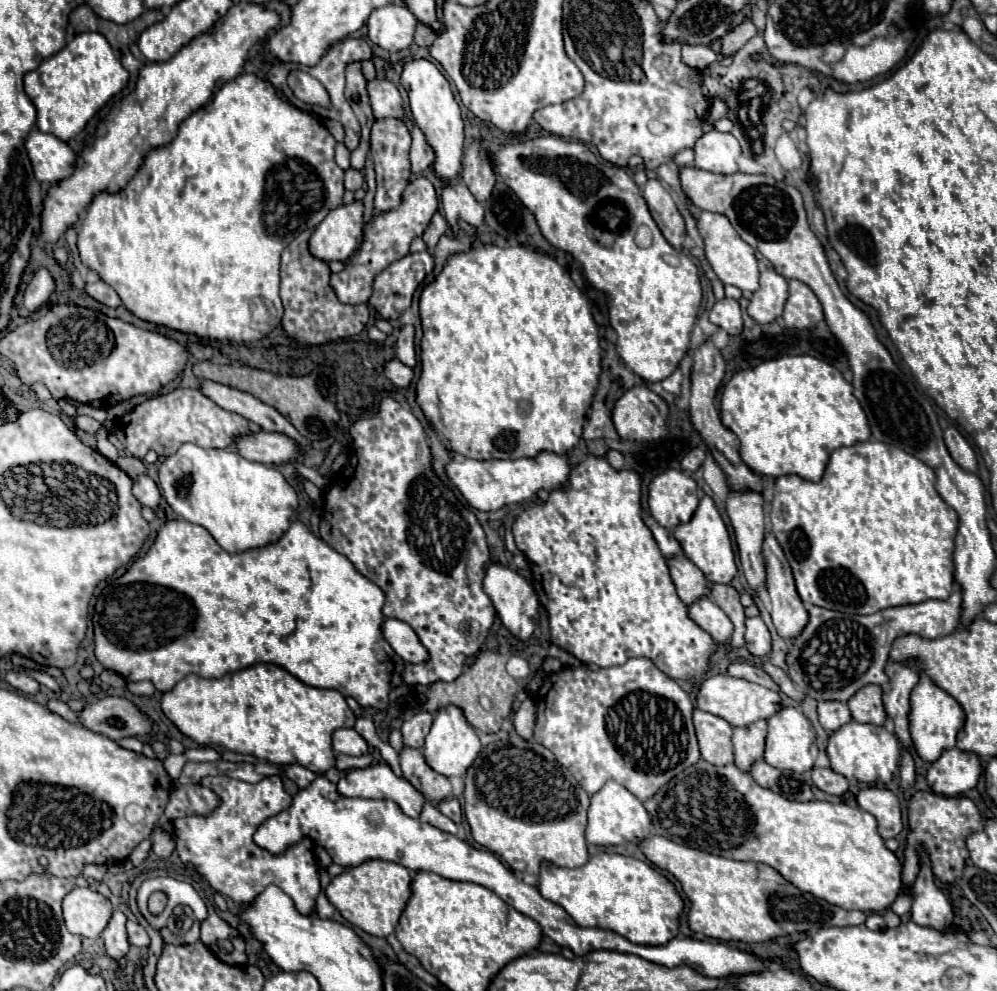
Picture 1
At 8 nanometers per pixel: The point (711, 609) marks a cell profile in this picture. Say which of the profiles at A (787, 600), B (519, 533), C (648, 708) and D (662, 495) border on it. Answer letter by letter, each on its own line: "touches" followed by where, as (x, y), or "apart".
A: apart
B: touches (701, 627)
C: apart
D: apart

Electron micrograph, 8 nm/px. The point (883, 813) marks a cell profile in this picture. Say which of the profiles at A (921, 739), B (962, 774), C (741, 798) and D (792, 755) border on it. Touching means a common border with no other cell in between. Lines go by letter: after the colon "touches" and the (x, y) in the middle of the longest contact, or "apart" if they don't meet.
A: apart
B: apart
C: touches (873, 817)
D: apart

